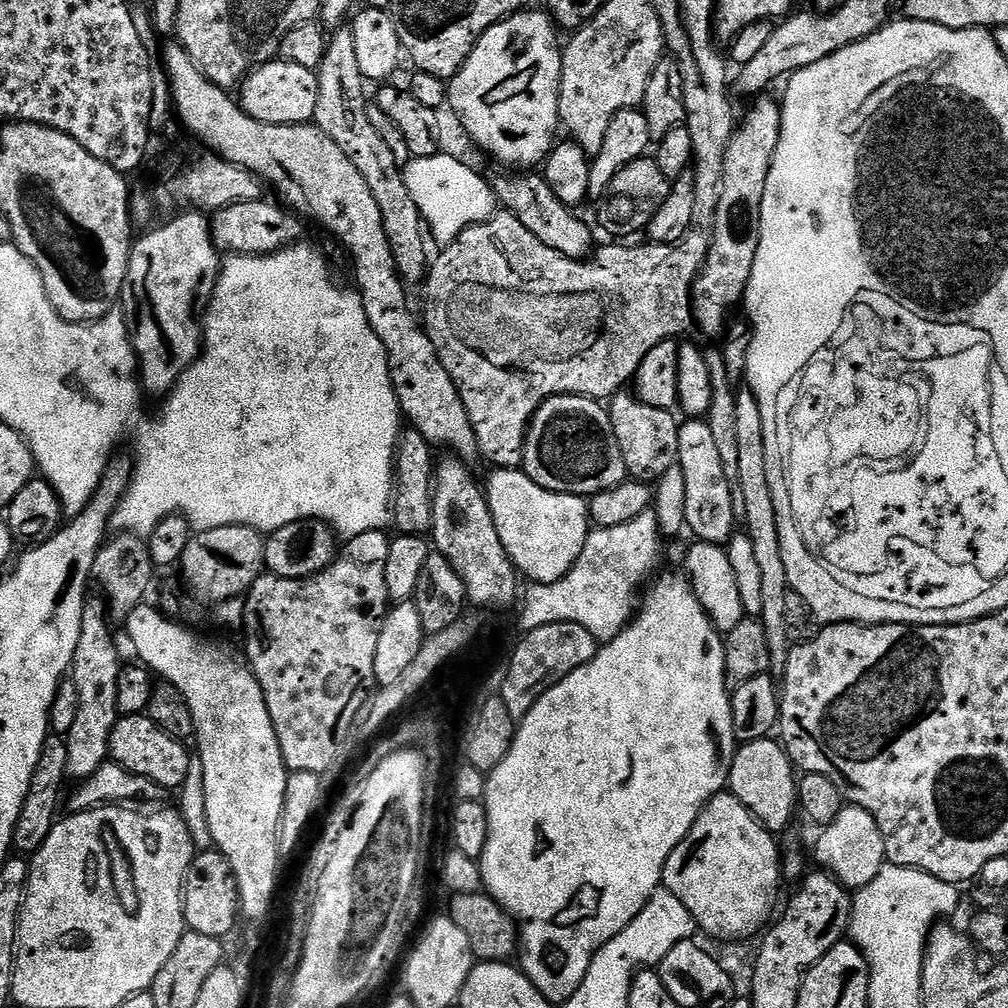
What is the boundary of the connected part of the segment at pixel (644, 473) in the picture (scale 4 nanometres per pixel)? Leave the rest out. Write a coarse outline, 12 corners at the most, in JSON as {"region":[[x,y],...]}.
{"region":[[635,395],[610,400],[610,435],[636,482],[678,464],[680,424]]}

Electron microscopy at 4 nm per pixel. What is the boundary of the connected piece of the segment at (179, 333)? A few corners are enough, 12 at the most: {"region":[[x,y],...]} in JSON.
{"region":[[207,215],[137,239],[122,308],[145,393],[202,351],[222,267]]}

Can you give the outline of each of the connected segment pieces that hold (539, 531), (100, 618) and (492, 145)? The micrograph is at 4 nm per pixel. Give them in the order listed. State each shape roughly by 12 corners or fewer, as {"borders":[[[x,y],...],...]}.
{"borders":[[[496,470],[488,509],[512,565],[558,582],[588,540],[588,500]],[[85,599],[63,737],[73,781],[110,756],[122,657],[108,605]],[[547,11],[490,26],[447,85],[464,132],[512,170],[561,127]]]}

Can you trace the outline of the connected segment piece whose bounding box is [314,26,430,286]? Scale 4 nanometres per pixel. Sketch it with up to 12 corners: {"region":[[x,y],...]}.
{"region":[[351,27],[315,73],[314,123],[358,170],[400,279],[430,271],[420,212],[368,117]]}

